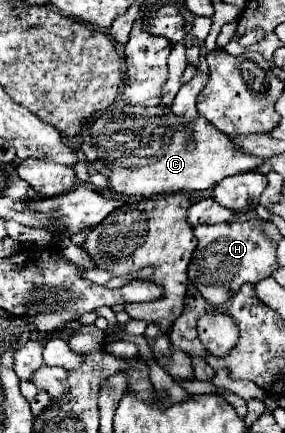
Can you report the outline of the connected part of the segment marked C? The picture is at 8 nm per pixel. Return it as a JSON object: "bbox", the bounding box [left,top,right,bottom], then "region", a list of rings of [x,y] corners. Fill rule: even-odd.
{"bbox":[91,107,263,195],"region":[[[121,107],[119,111],[105,111],[99,115],[91,125],[91,137],[97,147],[101,147],[101,161],[107,163],[109,175],[109,189],[119,195],[161,195],[161,193],[183,193],[183,191],[205,191],[215,187],[219,181],[231,175],[255,171],[263,165],[263,157],[255,157],[249,153],[239,153],[235,145],[231,145],[225,133],[219,133],[205,117],[191,121],[187,127],[193,133],[195,147],[191,149],[185,143],[185,125],[173,113],[155,115],[145,111],[145,115],[137,111],[127,111]],[[123,139],[123,155],[121,155],[121,141]]]}

